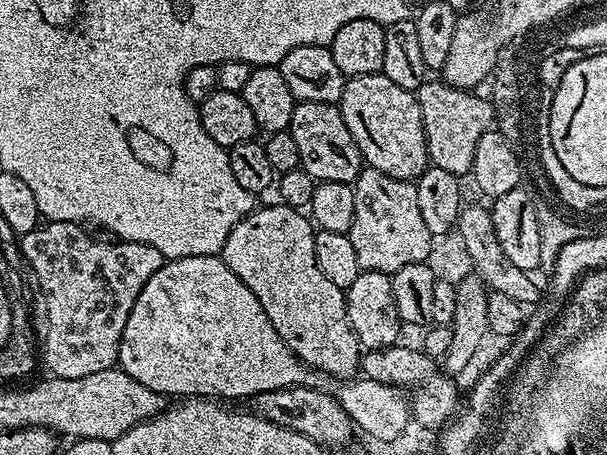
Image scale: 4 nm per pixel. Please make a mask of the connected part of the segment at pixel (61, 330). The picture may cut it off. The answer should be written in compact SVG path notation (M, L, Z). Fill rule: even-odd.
M44 222L18 240L23 259L35 274L35 283L43 294L43 315L47 318L47 332L41 335L41 363L48 367L56 379L89 377L89 373L101 373L119 362L121 333L125 333L125 321L133 309L133 301L141 293L145 281L164 265L164 258L153 245L111 241L102 243L83 232L77 223Z

